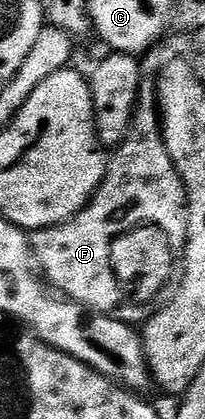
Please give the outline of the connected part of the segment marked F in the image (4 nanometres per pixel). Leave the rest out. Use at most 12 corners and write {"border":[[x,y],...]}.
{"border":[[156,84],[103,184],[69,221],[30,232],[42,278],[95,315],[142,325],[111,243],[134,227],[186,247],[187,190]]}

